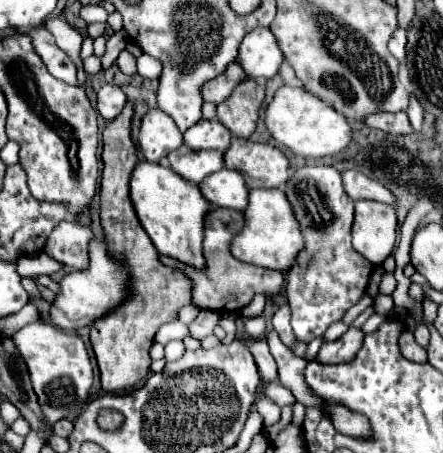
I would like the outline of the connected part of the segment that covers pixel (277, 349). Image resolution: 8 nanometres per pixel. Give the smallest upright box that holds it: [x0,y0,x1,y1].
[267,331,313,407]

